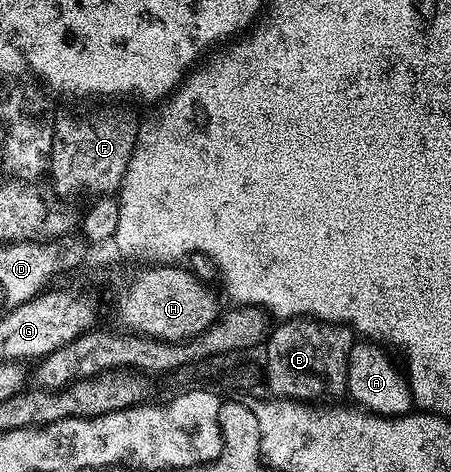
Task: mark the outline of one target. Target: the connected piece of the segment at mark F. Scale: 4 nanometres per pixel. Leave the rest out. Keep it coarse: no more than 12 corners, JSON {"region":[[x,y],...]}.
{"region":[[129,108],[58,115],[61,196],[116,193],[137,145]]}

